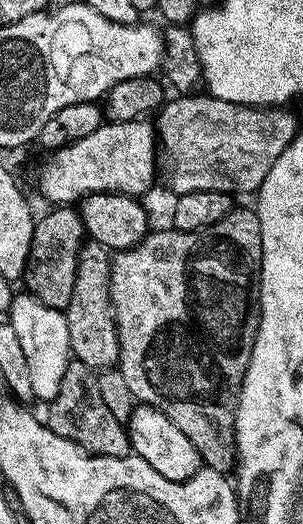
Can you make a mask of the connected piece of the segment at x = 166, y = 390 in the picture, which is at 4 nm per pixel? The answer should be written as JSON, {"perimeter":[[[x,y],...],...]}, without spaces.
{"perimeter":[[[234,207],[232,212],[215,222],[207,225],[206,228],[200,228],[194,232],[179,232],[176,230],[168,230],[169,232],[150,231],[141,241],[134,244],[131,248],[122,248],[112,257],[109,265],[109,306],[113,310],[113,323],[117,330],[117,364],[119,371],[123,374],[126,386],[133,391],[134,397],[140,401],[146,402],[158,408],[163,414],[167,414],[167,418],[171,418],[175,422],[175,426],[179,426],[179,430],[183,430],[183,434],[187,434],[187,438],[191,438],[191,446],[195,446],[198,456],[201,457],[204,467],[213,468],[217,472],[228,473],[235,464],[235,409],[237,406],[237,389],[240,388],[242,380],[245,378],[245,367],[249,365],[249,355],[253,349],[253,333],[255,331],[255,293],[258,291],[261,282],[261,255],[263,254],[263,238],[261,237],[261,227],[259,226],[259,218],[256,211],[252,207],[241,208]]]}

